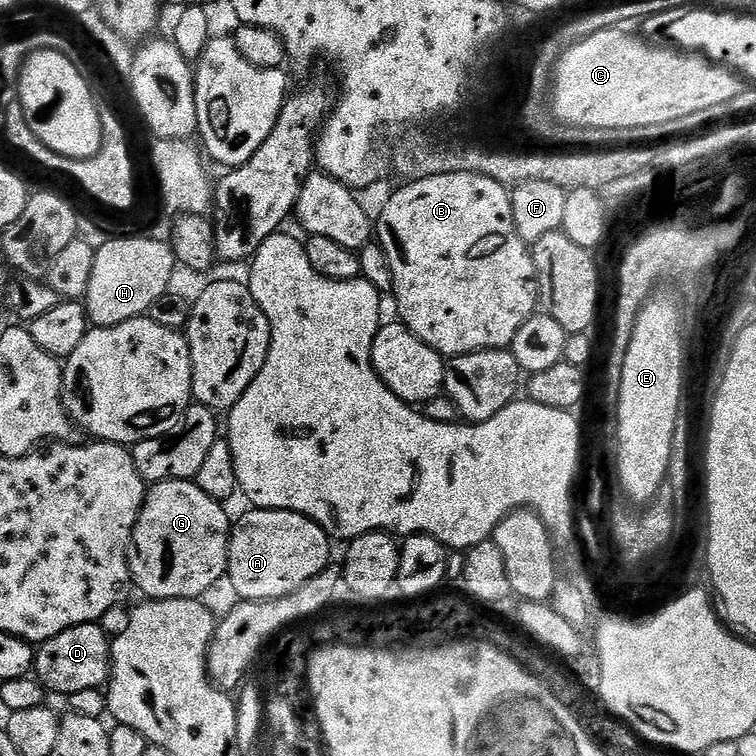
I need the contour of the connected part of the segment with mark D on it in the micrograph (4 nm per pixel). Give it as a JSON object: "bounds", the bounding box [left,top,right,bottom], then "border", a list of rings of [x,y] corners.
{"bounds":[34,623,110,694],"border":[[[94,623],[67,628],[36,648],[34,676],[49,693],[60,691],[71,694],[87,688],[100,688],[102,682],[109,679],[110,636],[100,627],[99,623]]]}

